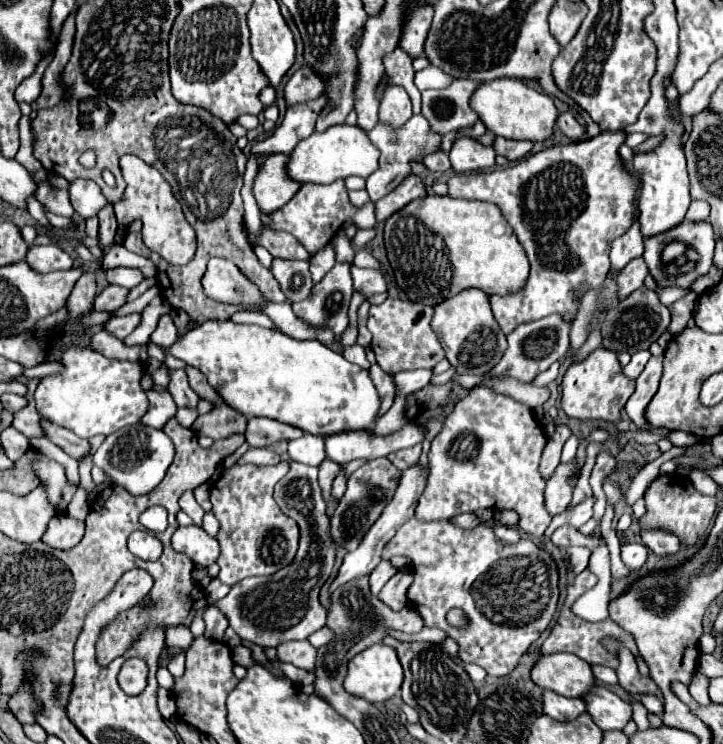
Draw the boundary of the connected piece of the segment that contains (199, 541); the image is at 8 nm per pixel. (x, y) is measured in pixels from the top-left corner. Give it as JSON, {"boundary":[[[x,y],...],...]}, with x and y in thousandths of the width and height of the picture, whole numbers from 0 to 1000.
{"boundary":[[[248,707],[237,723],[242,742],[261,747],[272,761],[289,761],[303,750],[303,731],[278,707]]]}

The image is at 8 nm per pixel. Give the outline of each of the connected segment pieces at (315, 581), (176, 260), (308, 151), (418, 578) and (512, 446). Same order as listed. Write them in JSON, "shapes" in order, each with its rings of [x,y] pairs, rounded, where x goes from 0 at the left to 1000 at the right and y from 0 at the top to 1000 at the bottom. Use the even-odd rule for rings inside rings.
{"shapes":[[[[405,621],[400,637],[383,648],[378,669],[383,680],[416,710],[411,750],[378,774],[339,777],[322,785],[320,796],[297,812],[314,828],[317,841],[336,860],[380,871],[389,863],[422,860],[436,847],[450,841],[452,823],[441,812],[441,793],[458,772],[458,763],[463,758],[463,739],[455,737],[455,696],[450,691],[450,675],[438,651],[438,629]]],[[[170,210],[165,215],[165,223],[167,223],[173,245],[176,245],[170,272],[156,277],[165,306],[173,306],[184,293],[195,293],[201,331],[209,333],[212,339],[223,341],[237,355],[259,355],[270,344],[272,325],[270,325],[270,315],[267,315],[261,298],[256,298],[250,274],[239,263],[234,245],[223,237],[220,228],[201,220],[189,210]]],[[[483,167],[455,169],[450,177],[433,177],[427,185],[416,188],[411,199],[400,207],[397,231],[411,245],[436,245],[436,247],[458,247],[466,239],[499,237],[508,239],[524,223],[524,202],[513,194],[505,175]]],[[[568,696],[568,699],[560,702],[560,704],[549,712],[549,718],[533,731],[530,753],[541,753],[544,747],[568,750],[571,782],[568,782],[568,788],[566,788],[566,793],[563,793],[563,806],[566,806],[566,812],[580,823],[580,828],[585,831],[588,841],[591,841],[591,844],[607,844],[607,847],[613,847],[618,855],[624,855],[624,858],[635,866],[635,884],[638,884],[640,890],[651,890],[651,892],[665,895],[676,909],[701,909],[701,906],[707,906],[707,903],[715,898],[721,882],[732,874],[732,868],[734,868],[734,866],[748,855],[748,849],[759,841],[759,836],[762,836],[762,831],[765,831],[765,825],[768,825],[768,820],[770,820],[770,809],[773,809],[773,763],[770,763],[770,755],[765,753],[765,747],[762,747],[759,742],[748,739],[748,737],[746,737],[743,731],[737,731],[734,726],[718,726],[715,731],[696,731],[696,728],[685,720],[682,707],[676,707],[676,704],[665,704],[665,707],[640,712],[640,710],[629,707],[624,699],[588,702],[588,699]],[[624,817],[638,817],[638,820],[643,820],[643,825],[649,828],[651,836],[649,836],[649,841],[646,841],[643,847],[640,847],[640,844],[627,844],[627,841],[618,839],[615,825],[618,825]]],[[[654,522],[649,532],[632,540],[613,578],[596,594],[596,634],[574,694],[599,699],[665,683],[704,683],[721,694],[721,712],[748,723],[762,702],[762,691],[751,675],[754,645],[746,634],[754,597],[757,583],[740,562],[737,548],[707,532],[685,530],[676,522]]]]}

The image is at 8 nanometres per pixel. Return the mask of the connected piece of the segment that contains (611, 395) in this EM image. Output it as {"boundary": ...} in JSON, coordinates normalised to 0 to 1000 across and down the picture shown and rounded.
{"boundary":[[[828,465],[809,484],[793,487],[784,495],[776,513],[776,524],[779,524],[776,548],[784,559],[801,562],[801,565],[853,567],[859,562],[859,548],[864,546],[870,532],[878,527],[878,513],[870,508],[862,508],[853,476]]]}

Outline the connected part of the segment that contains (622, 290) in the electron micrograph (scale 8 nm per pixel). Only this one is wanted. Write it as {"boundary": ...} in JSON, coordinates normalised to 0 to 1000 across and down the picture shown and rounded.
{"boundary":[[[887,344],[876,347],[864,360],[859,360],[853,366],[853,371],[851,371],[856,406],[864,403],[870,395],[876,395],[881,387],[887,387],[895,368],[898,368],[898,363],[895,363],[895,355],[892,355],[892,349]]]}

